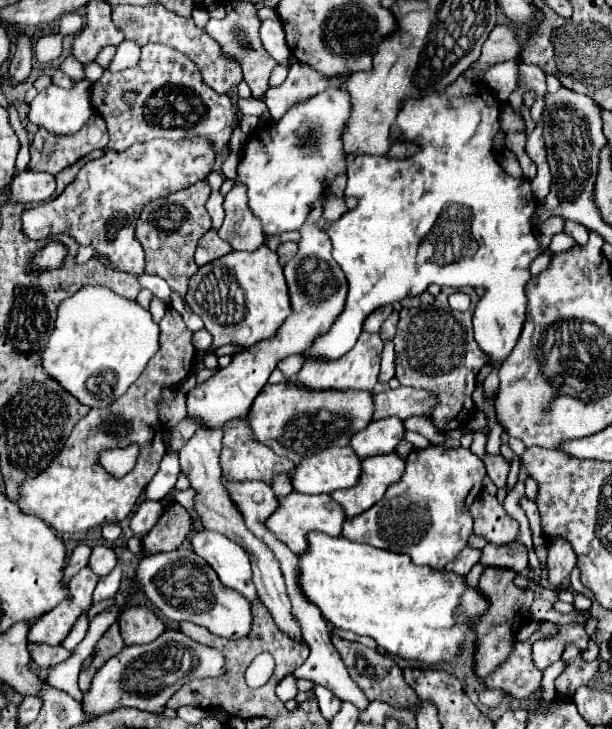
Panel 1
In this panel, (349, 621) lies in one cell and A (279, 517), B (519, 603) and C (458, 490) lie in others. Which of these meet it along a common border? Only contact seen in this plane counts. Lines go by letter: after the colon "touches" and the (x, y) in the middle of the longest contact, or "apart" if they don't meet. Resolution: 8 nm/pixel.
A: touches (317, 531)
B: touches (487, 605)
C: touches (392, 552)

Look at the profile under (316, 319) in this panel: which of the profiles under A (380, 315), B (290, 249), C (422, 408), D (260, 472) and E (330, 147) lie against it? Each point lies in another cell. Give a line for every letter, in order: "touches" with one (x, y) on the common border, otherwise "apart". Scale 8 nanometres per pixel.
A: apart
B: touches (294, 255)
C: apart
D: touches (233, 419)
E: touches (310, 211)

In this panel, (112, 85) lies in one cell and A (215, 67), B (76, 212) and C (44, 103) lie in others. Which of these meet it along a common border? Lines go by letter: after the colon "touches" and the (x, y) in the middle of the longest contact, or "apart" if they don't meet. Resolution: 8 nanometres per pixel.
A: touches (192, 62)
B: touches (166, 138)
C: touches (90, 100)

